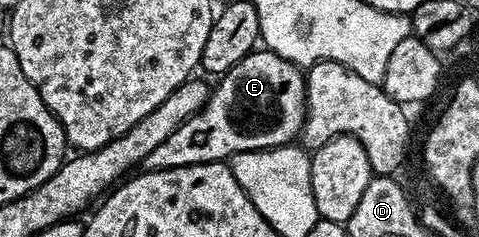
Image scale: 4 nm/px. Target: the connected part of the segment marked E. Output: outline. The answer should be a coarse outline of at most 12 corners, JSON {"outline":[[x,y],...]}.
{"outline":[[260,48],[152,150],[145,171],[295,141],[303,69]]}

